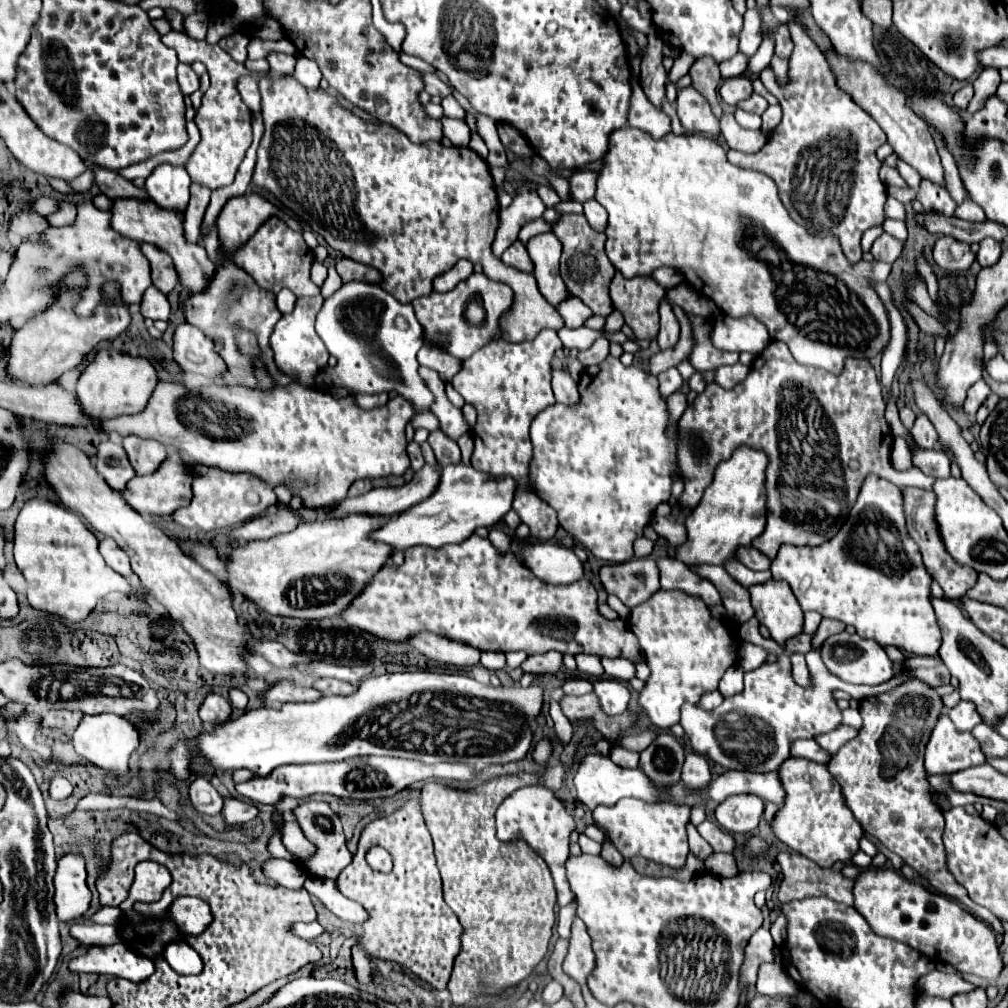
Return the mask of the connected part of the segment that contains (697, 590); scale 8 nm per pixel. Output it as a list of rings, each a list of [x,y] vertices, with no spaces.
[[[663,557],[657,561],[657,567],[661,573],[661,589],[679,589],[687,595],[703,599],[703,603],[707,607],[721,603],[721,597],[719,597],[717,589],[713,587],[713,583],[709,583],[707,579],[701,579],[699,575],[689,571],[681,561]]]

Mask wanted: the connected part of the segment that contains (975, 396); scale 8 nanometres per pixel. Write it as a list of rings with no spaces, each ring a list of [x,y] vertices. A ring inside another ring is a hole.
[[[981,379],[981,381],[977,381],[975,385],[971,385],[971,387],[969,387],[969,391],[967,391],[965,403],[963,403],[965,411],[967,411],[969,415],[975,415],[975,413],[977,413],[977,409],[981,407],[981,403],[989,397],[989,393],[991,393],[991,387],[989,387],[983,379]]]

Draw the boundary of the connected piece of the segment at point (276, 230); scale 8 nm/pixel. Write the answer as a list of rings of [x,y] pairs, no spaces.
[[[269,217],[257,233],[233,255],[235,263],[249,271],[253,279],[259,283],[259,287],[279,293],[281,289],[291,289],[297,297],[313,297],[319,295],[319,287],[311,281],[309,269],[313,265],[313,251],[307,247],[307,243],[301,237],[301,231],[291,229],[283,219]]]

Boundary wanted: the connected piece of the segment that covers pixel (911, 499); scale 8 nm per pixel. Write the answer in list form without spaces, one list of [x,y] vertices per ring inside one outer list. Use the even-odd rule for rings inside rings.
[[[905,487],[903,497],[905,497],[907,531],[915,539],[915,543],[919,545],[929,575],[939,581],[947,599],[961,599],[967,593],[967,589],[971,589],[973,583],[977,581],[977,571],[973,571],[971,567],[957,565],[953,561],[953,557],[945,551],[945,547],[939,539],[939,533],[937,533],[937,523],[935,523],[935,493],[925,491],[925,489],[917,489],[917,487]]]

